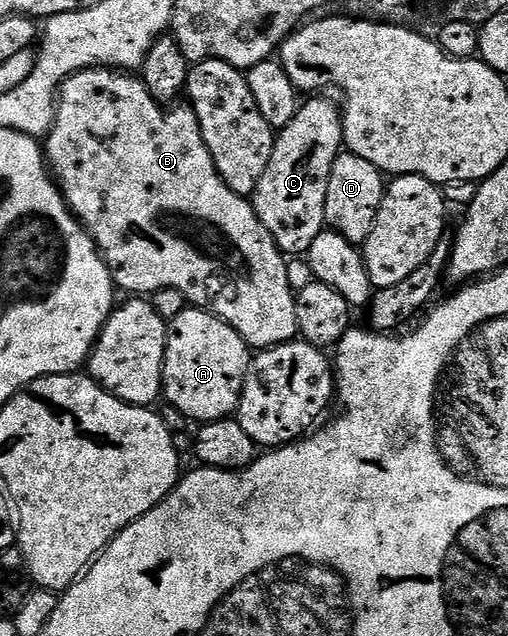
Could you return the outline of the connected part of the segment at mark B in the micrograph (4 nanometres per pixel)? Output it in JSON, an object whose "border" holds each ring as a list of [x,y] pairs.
{"border":[[[102,67],[82,69],[80,73],[66,77],[59,86],[55,124],[51,126],[51,132],[45,138],[45,156],[49,162],[50,172],[57,178],[72,213],[83,222],[87,234],[94,239],[104,263],[111,269],[111,278],[122,292],[124,289],[127,295],[150,295],[159,289],[173,287],[173,291],[181,291],[181,295],[185,295],[192,306],[206,309],[225,323],[229,323],[229,327],[236,329],[241,339],[255,351],[271,349],[274,345],[283,345],[299,337],[296,292],[289,285],[286,270],[288,258],[277,247],[273,235],[269,235],[265,223],[261,223],[261,219],[255,213],[254,204],[248,198],[237,195],[221,179],[213,163],[213,155],[209,155],[209,147],[205,147],[201,123],[197,123],[194,109],[183,103],[174,107],[159,105],[157,99],[149,95],[147,82],[130,72]]]}

